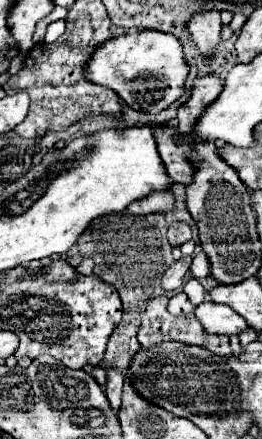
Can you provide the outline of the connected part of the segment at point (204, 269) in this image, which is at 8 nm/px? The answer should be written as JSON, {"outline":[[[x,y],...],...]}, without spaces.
{"outline":[[[197,253],[193,257],[193,263],[191,263],[191,273],[201,279],[201,277],[207,277],[209,275],[209,259],[205,253]]]}

